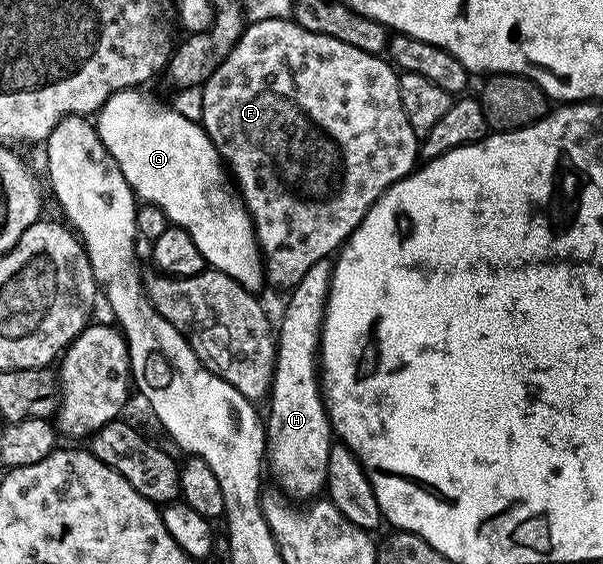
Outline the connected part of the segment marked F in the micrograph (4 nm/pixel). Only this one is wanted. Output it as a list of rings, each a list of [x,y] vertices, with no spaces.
[[[288,17],[250,22],[242,31],[231,53],[227,53],[217,64],[211,77],[201,87],[200,125],[215,145],[215,149],[227,164],[235,180],[241,202],[245,204],[245,210],[253,221],[253,232],[257,235],[257,245],[261,248],[261,257],[265,265],[265,278],[270,284],[273,282],[277,287],[291,289],[300,281],[303,273],[311,269],[311,265],[315,265],[320,259],[329,259],[348,239],[351,232],[360,225],[373,202],[395,181],[399,181],[414,170],[419,159],[419,137],[411,129],[407,115],[401,108],[398,78],[398,72],[393,64],[381,55],[372,55],[363,49],[355,49],[355,45],[335,41],[335,37],[311,33]]]

